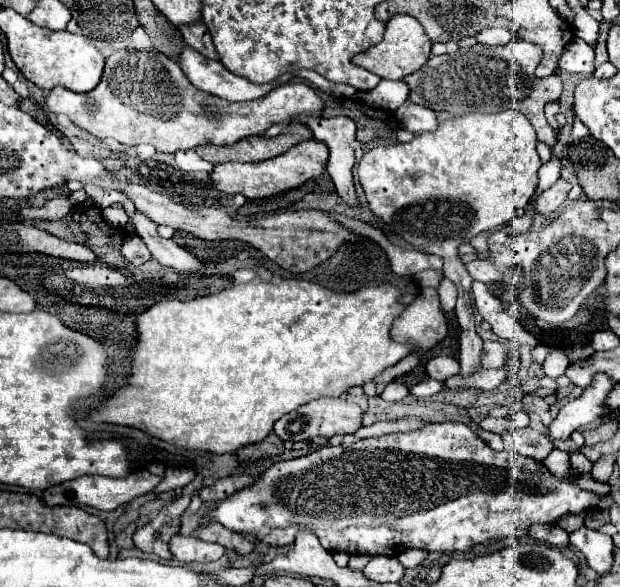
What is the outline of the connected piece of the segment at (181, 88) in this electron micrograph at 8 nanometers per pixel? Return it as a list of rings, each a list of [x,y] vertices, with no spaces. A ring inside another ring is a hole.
[[[118,50],[106,58],[102,80],[92,92],[86,92],[86,94],[74,92],[74,124],[96,138],[110,138],[126,146],[152,144],[158,152],[176,152],[176,150],[192,150],[200,144],[216,144],[216,146],[234,144],[242,138],[262,134],[272,124],[286,122],[294,114],[302,114],[302,112],[320,114],[322,106],[324,106],[322,100],[310,86],[290,84],[290,82],[274,88],[272,94],[266,94],[264,98],[258,98],[252,102],[226,102],[218,96],[204,94],[202,90],[194,88],[188,82],[188,78],[182,74],[178,62],[170,60],[158,50],[150,50],[150,52]]]

